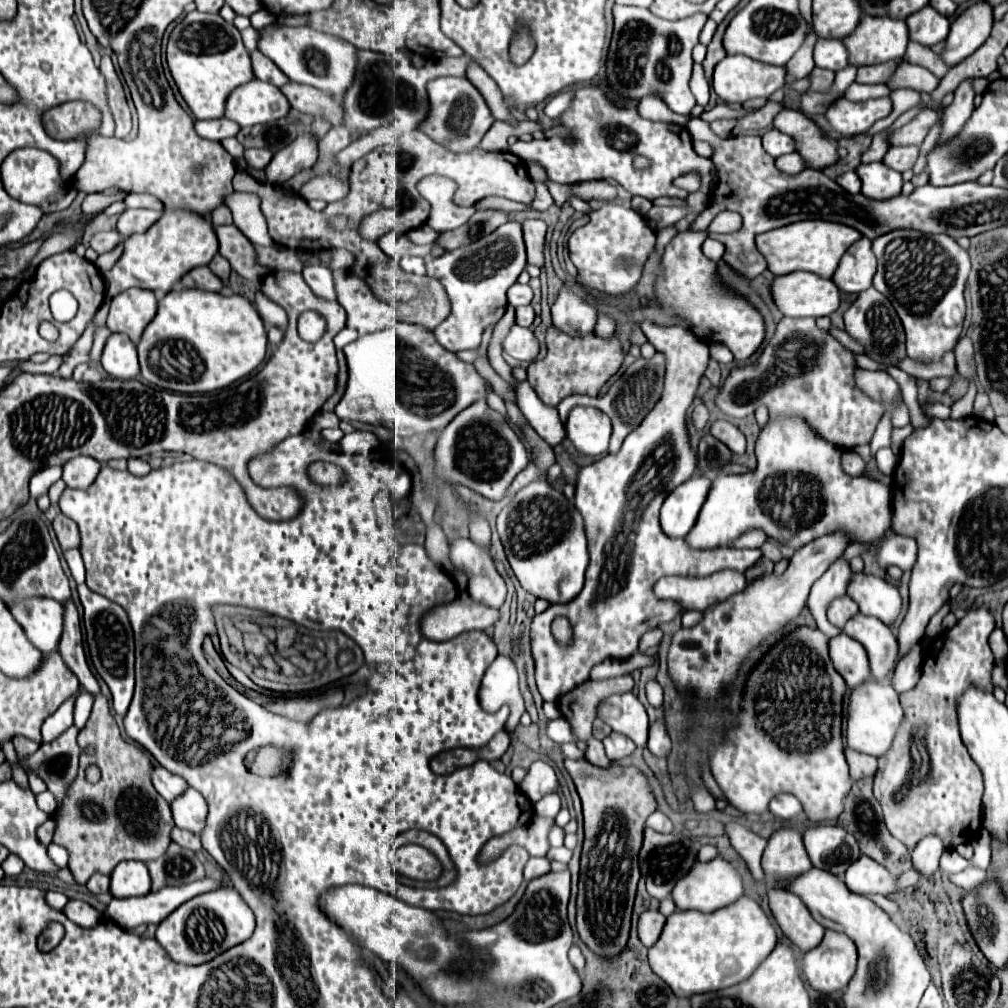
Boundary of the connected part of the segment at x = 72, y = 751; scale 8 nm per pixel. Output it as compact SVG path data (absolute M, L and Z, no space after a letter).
M70 726L54 742L40 744L40 748L20 764L30 764L30 768L46 782L48 790L56 796L58 804L62 804L66 788L76 778L78 756L80 748L76 744L76 726Z

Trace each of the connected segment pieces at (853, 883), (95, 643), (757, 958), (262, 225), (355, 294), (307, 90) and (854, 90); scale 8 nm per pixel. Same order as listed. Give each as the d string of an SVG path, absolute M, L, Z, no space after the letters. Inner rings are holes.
M860 856L854 866L846 870L846 886L856 894L882 894L890 896L894 892L900 892L908 886L914 886L920 880L920 874L912 868L906 874L900 874L898 878L892 876L884 866L880 866L876 860L868 856Z
M86 584L78 586L78 594L84 606L84 628L90 660L112 692L112 706L116 714L124 716L128 712L135 688L135 643L128 616L122 610L122 606L106 600L104 596L98 596L96 592L90 592Z
M740 896L736 902L704 914L680 912L668 916L658 942L648 950L650 968L680 998L734 986L746 980L776 946L776 930L756 900Z
M232 192L224 198L226 206L232 210L234 224L240 228L242 234L250 238L250 242L260 246L272 246L272 238L266 230L266 220L260 212L260 198L256 194L246 192Z
M332 270L336 300L348 314L348 328L358 330L360 334L378 332L390 326L396 320L396 308L388 302L376 298L370 292L370 286L362 278L350 274L350 270Z
M288 82L280 88L280 92L288 98L290 106L298 112L306 114L322 114L326 116L334 126L342 122L342 108L324 92L314 90L314 86L302 86L298 82Z
M852 84L844 96L850 100L868 100L868 98L880 98L888 96L890 88L886 84Z

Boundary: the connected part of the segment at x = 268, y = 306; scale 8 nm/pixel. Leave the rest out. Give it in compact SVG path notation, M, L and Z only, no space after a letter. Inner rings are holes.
M256 290L256 308L260 312L260 316L280 328L286 328L286 312L272 300L268 300L260 290Z

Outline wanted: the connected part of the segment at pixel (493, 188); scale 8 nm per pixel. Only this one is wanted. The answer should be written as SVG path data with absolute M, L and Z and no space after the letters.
M412 132L404 136L404 144L398 146L398 206L394 210L406 210L414 212L414 228L422 226L430 212L430 202L424 200L418 190L416 182L422 176L428 174L440 174L454 178L458 184L458 192L454 196L454 202L458 206L474 206L478 200L486 196L502 196L514 202L530 204L534 200L534 184L530 182L528 170L524 172L526 162L518 160L512 152L486 152L486 150L472 150L464 154L454 154L446 150L444 146L436 144L422 132Z

